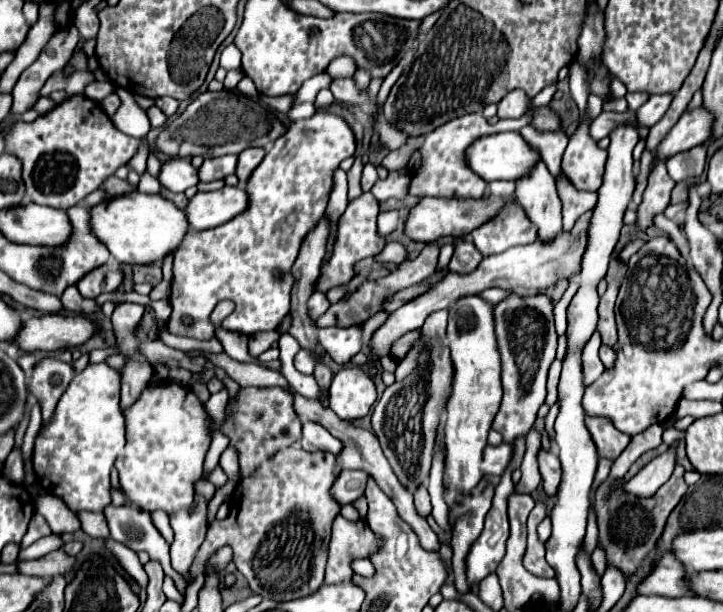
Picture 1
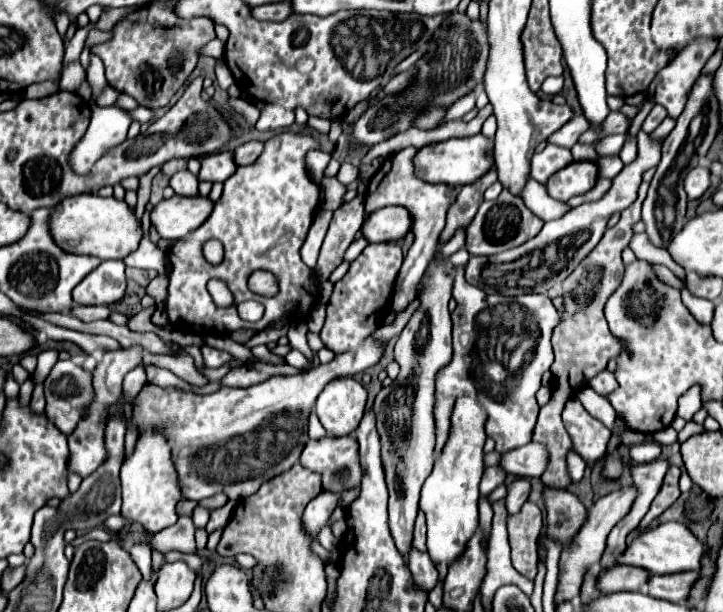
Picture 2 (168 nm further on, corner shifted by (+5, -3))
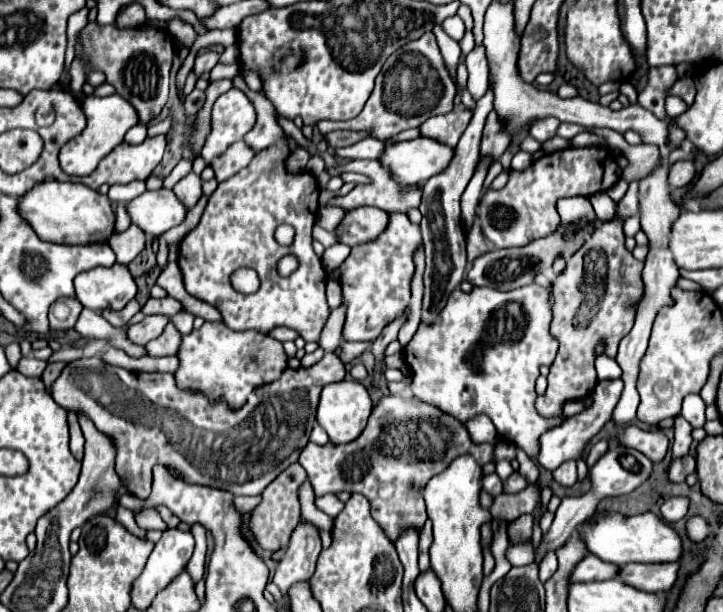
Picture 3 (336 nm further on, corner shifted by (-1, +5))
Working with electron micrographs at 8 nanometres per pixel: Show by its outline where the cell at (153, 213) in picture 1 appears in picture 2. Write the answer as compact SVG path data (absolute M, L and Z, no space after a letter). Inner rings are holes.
M78 194L62 200L50 212L50 232L64 252L96 256L100 260L122 260L138 248L142 228L128 204L116 198L102 198L98 194Z

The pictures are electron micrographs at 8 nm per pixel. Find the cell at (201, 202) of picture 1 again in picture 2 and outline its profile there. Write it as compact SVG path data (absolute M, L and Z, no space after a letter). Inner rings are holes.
M172 196L150 210L150 222L162 238L178 240L196 230L212 212L214 202L204 196Z

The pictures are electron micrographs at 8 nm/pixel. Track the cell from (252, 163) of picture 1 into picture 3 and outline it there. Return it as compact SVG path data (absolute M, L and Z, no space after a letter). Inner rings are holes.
M236 75L233 79L233 86L242 90L250 100L252 104L256 106L256 112L258 112L258 120L256 120L256 126L244 136L244 142L254 150L262 150L262 148L268 148L270 144L274 144L274 140L282 138L284 136L284 130L278 126L276 122L276 112L274 112L274 106L270 104L270 100L264 96L264 94L258 94L250 90L245 81L239 75Z

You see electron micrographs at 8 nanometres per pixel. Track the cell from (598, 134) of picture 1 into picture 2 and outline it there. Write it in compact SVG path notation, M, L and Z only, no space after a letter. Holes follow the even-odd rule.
M574 116L568 124L564 124L560 130L554 132L554 136L548 136L548 144L556 144L562 148L572 148L578 142L578 136L590 128L588 120L584 116Z

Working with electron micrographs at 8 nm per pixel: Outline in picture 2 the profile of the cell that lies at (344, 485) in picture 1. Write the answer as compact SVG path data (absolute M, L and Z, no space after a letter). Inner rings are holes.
M322 492L306 506L302 516L302 526L306 528L308 536L316 538L316 532L320 532L320 528L330 520L336 504L338 496L334 492Z

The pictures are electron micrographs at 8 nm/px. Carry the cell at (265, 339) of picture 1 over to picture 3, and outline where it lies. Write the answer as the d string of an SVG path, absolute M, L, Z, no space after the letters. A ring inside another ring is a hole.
M170 320L164 332L156 340L152 340L146 346L146 350L150 352L150 356L176 356L176 352L180 350L180 342L182 342L182 334Z

